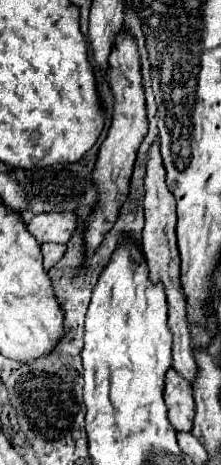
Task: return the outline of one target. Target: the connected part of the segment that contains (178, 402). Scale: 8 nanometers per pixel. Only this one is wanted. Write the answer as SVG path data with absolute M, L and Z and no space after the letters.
M170 368L166 372L164 400L168 406L168 420L176 430L190 430L194 420L194 398L190 384Z

